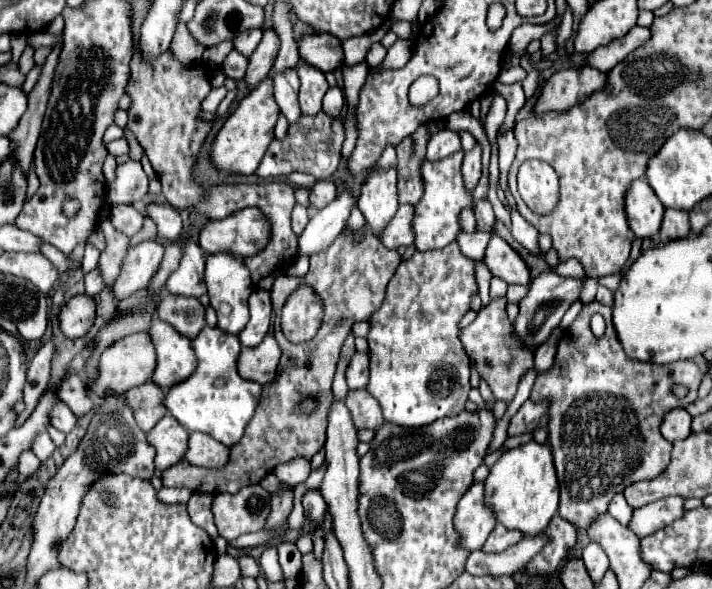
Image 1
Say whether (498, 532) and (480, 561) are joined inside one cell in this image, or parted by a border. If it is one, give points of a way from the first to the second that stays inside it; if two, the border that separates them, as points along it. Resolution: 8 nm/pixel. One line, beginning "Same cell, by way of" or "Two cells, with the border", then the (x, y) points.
Two cells, with the border (482, 549), (487, 553), (504, 552), (510, 546), (518, 544), (524, 536)

